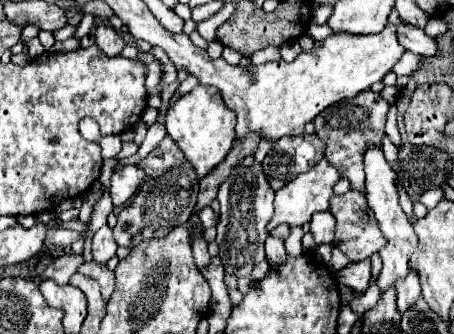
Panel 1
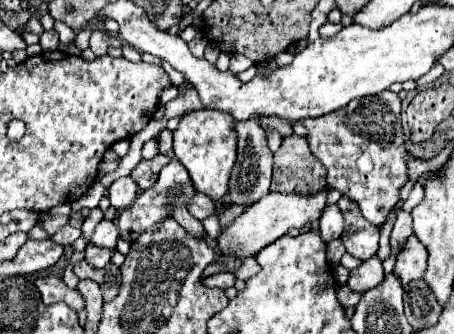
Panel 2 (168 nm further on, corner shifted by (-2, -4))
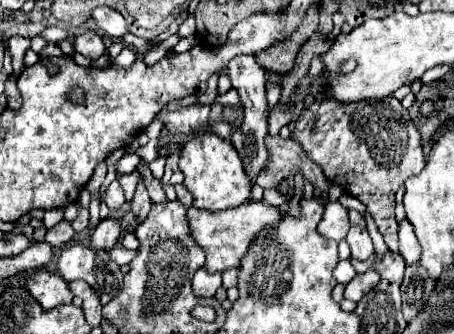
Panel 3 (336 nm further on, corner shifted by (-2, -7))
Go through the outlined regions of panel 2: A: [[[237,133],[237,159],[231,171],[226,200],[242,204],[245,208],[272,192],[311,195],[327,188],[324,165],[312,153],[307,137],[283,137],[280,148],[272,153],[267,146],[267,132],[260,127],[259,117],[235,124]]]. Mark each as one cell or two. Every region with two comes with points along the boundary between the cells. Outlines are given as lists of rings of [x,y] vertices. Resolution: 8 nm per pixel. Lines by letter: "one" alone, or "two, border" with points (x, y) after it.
A: two, border (273, 153), (272, 172), (270, 191)

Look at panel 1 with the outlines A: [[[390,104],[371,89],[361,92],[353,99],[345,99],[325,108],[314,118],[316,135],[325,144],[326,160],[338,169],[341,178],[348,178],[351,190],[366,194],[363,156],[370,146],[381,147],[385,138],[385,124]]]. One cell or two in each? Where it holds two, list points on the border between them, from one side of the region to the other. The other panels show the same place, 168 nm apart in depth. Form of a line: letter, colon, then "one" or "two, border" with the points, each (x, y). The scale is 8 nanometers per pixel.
A: one

